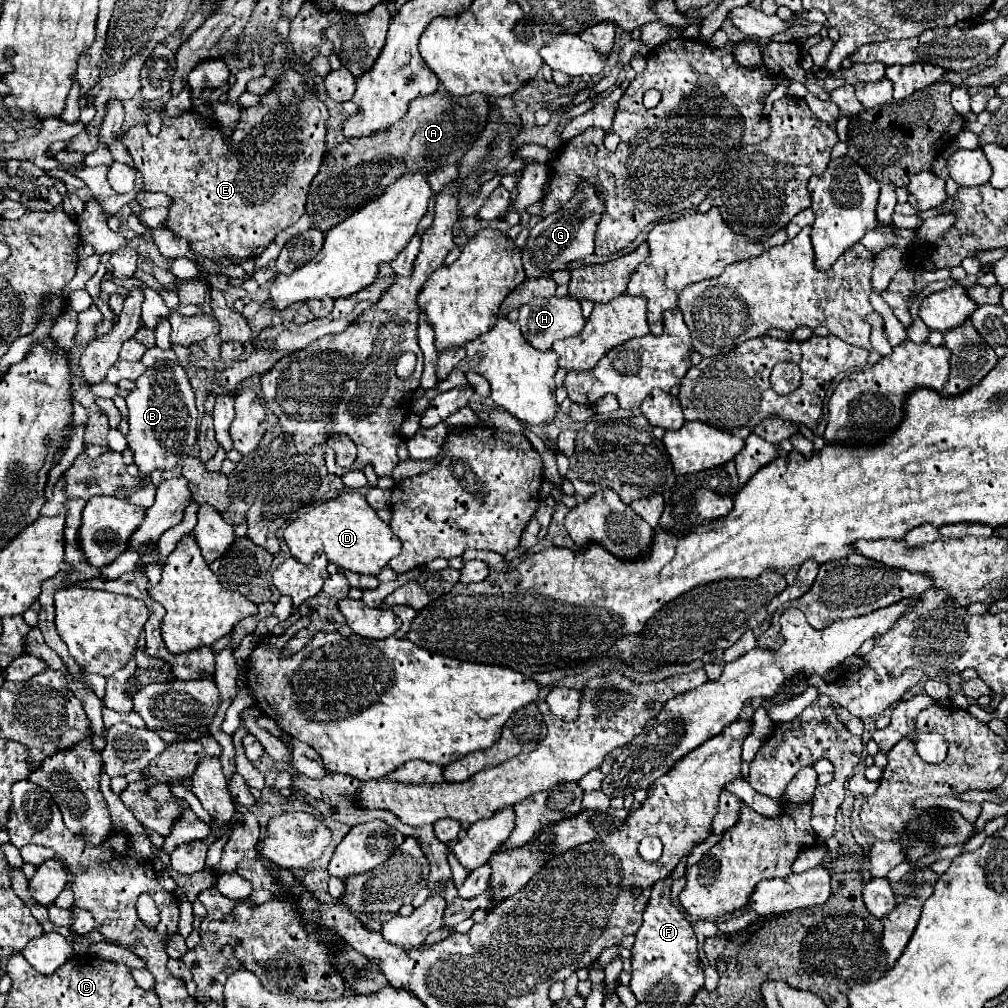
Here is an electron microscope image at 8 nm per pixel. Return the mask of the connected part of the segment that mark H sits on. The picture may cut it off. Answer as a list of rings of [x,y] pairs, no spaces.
[[[552,296],[552,298],[534,298],[532,302],[524,304],[520,308],[520,318],[518,318],[520,326],[522,326],[522,334],[524,338],[538,350],[550,350],[552,348],[552,342],[554,340],[560,340],[560,338],[570,338],[574,334],[578,334],[586,320],[582,316],[582,306],[576,298],[572,296],[564,296],[564,298],[558,298],[558,296]]]

